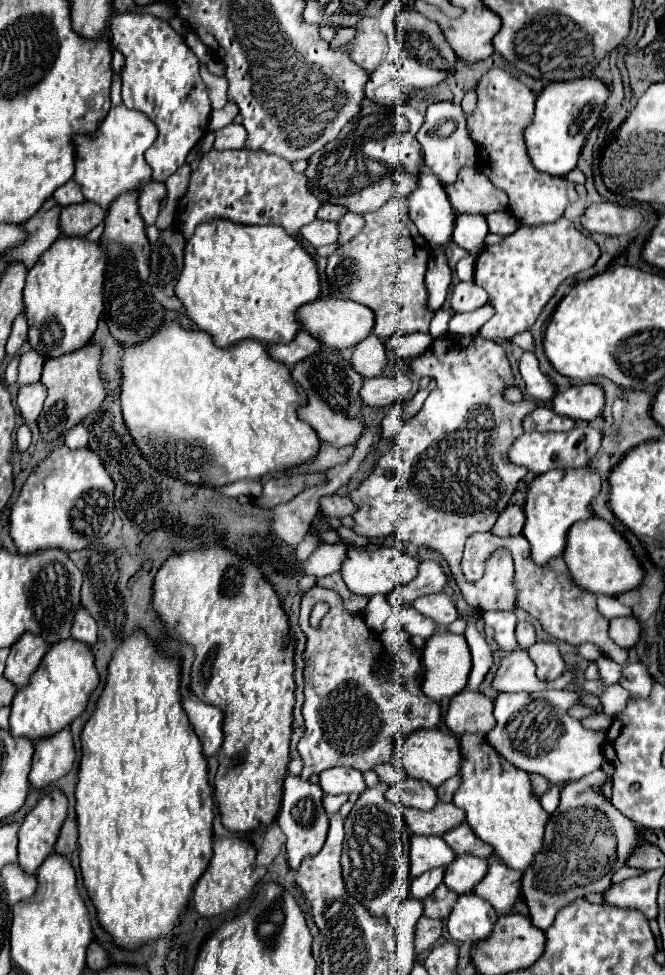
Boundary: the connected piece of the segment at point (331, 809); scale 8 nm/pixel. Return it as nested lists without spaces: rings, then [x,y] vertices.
[[[325,794],[325,796],[323,796],[323,808],[325,808],[327,816],[333,816],[345,802],[347,802],[347,796],[345,796],[345,794],[339,794],[339,796]]]

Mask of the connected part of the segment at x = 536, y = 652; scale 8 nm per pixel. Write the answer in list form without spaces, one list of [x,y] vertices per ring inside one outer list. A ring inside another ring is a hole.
[[[537,642],[529,648],[529,656],[537,666],[537,676],[541,680],[555,680],[559,672],[565,670],[565,662],[559,648],[553,642]]]

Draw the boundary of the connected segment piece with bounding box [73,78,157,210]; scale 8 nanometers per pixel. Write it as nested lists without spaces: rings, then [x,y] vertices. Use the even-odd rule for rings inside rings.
[[[113,80],[113,100],[107,118],[101,122],[93,138],[77,138],[77,162],[75,162],[75,182],[81,186],[85,200],[99,204],[103,210],[115,202],[115,198],[127,192],[139,192],[151,182],[151,168],[145,162],[145,152],[155,142],[155,124],[147,120],[141,112],[129,110],[121,100],[121,82]]]

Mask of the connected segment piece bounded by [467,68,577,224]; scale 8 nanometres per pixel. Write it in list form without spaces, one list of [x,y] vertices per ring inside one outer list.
[[[491,68],[477,84],[477,108],[467,118],[467,132],[479,144],[477,168],[509,196],[511,212],[523,224],[557,222],[565,208],[577,200],[575,184],[567,178],[557,178],[539,172],[527,154],[523,132],[531,124],[537,96],[515,76],[501,68]]]

